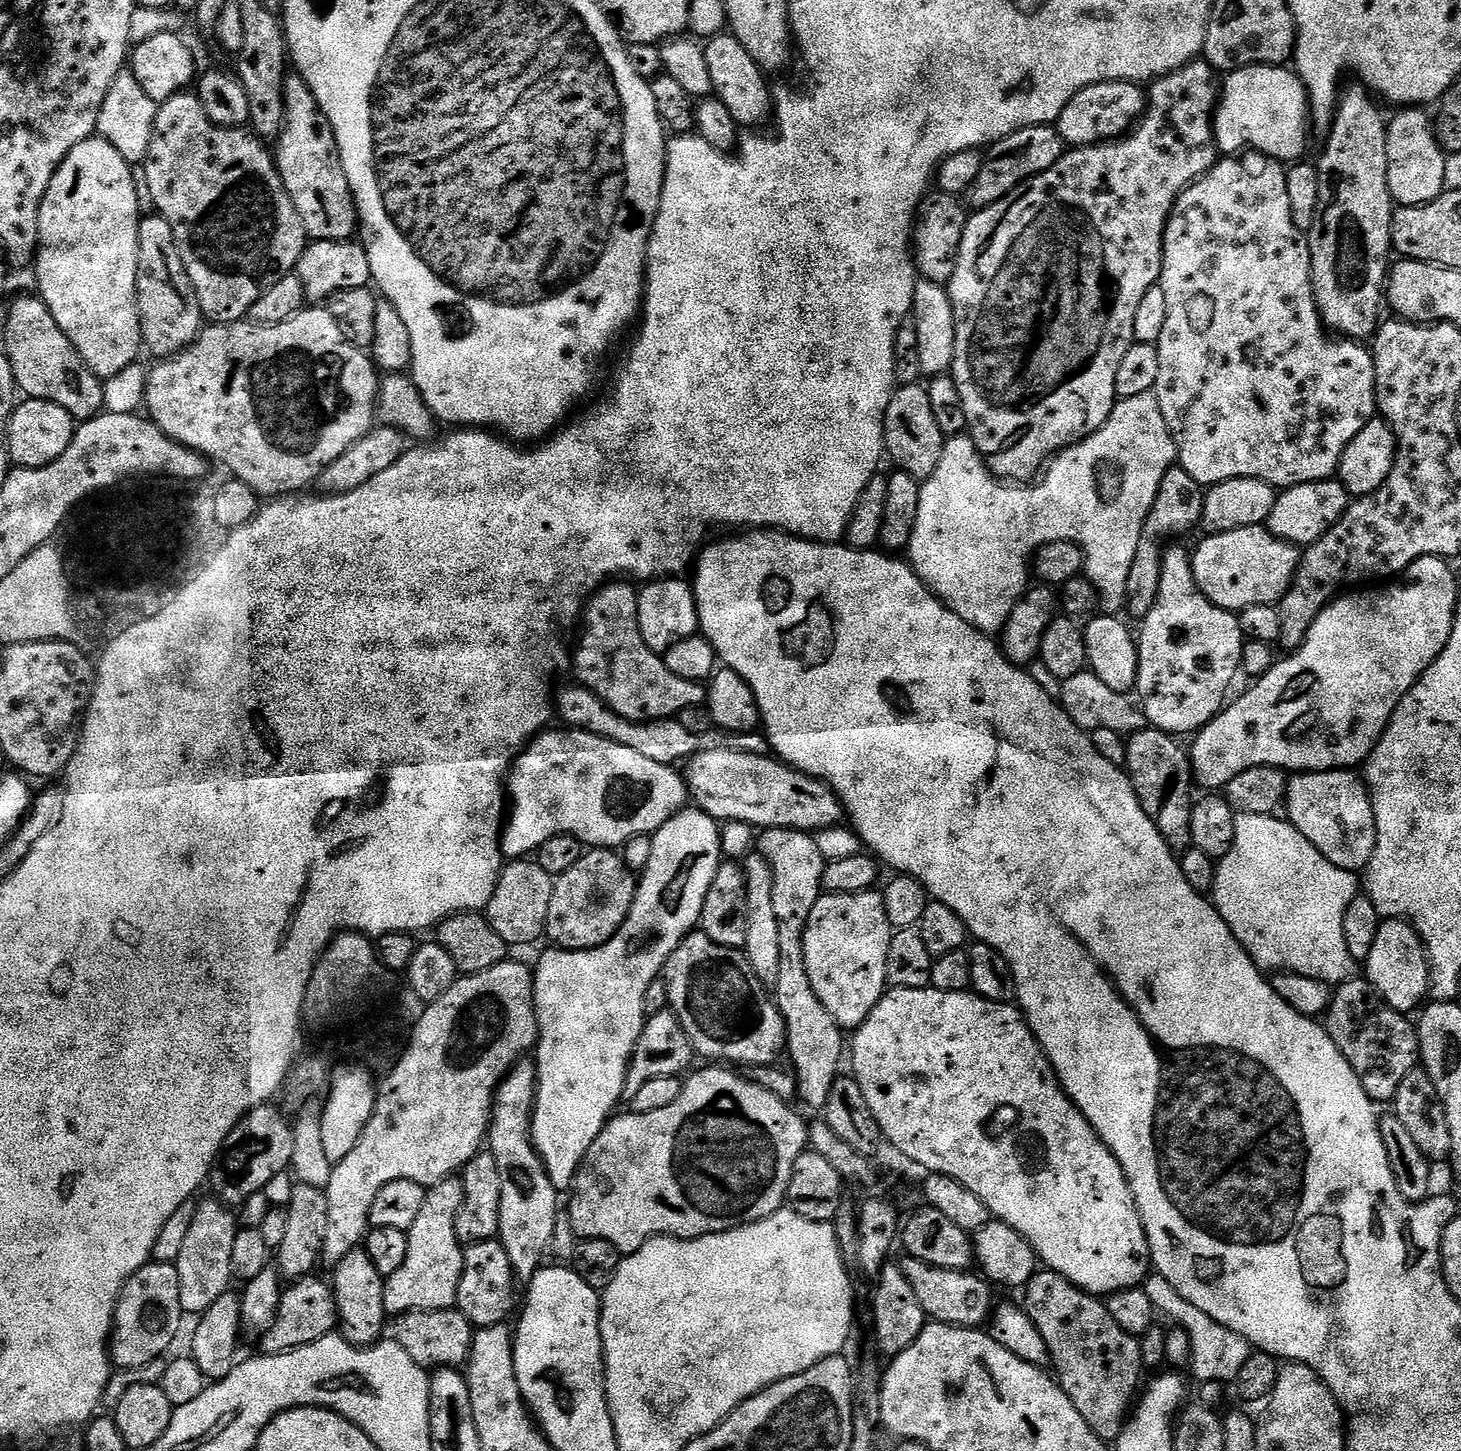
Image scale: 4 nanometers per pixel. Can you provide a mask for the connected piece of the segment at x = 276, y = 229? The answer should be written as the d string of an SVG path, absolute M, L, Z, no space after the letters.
M185 90L177 96L171 96L163 101L156 109L154 118L154 134L150 142L150 150L146 154L142 167L146 170L146 196L152 199L152 204L159 215L170 222L170 230L174 230L174 242L178 246L178 254L182 254L182 262L186 266L186 274L190 274L190 282L196 291L196 297L200 303L200 314L205 321L212 324L235 324L247 317L250 306L262 298L264 291L274 282L281 280L283 276L295 273L296 264L302 258L304 249L310 241L306 230L302 226L302 218L298 218L298 210L294 210L294 202L290 202L286 186L280 177L280 171L276 169L276 161L273 153L266 149L265 141L251 131L244 128L219 128L214 121L202 110L202 102L195 91Z

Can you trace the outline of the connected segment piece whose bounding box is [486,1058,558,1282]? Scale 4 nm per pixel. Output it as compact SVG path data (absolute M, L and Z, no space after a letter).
M525 1058L505 1076L492 1103L492 1122L488 1126L487 1151L494 1154L494 1162L498 1162L498 1174L502 1178L502 1206L498 1214L500 1230L498 1239L506 1254L510 1254L510 1264L516 1271L517 1281L527 1282L534 1273L540 1271L545 1263L544 1255L548 1247L553 1247L556 1239L556 1187L550 1182L548 1171L540 1161L536 1148L532 1145L532 1110L536 1106L536 1066L531 1059Z

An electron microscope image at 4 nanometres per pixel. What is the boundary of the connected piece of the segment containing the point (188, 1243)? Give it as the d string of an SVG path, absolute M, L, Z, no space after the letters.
M215 1198L196 1204L194 1222L190 1222L190 1231L182 1242L182 1254L178 1254L175 1262L185 1313L204 1313L210 1306L214 1306L214 1302L218 1302L218 1298L222 1298L224 1292L233 1287L232 1259L237 1231L238 1216L229 1205Z

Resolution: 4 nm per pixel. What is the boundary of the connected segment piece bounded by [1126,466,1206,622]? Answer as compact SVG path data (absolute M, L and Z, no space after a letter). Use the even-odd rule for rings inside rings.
M1179 466L1173 467L1164 484L1160 488L1160 497L1148 515L1146 526L1142 530L1142 538L1138 542L1138 554L1134 554L1134 566L1130 566L1130 578L1126 578L1126 612L1142 622L1154 610L1154 602L1158 602L1158 590L1162 586L1162 549L1169 543L1171 536L1180 536L1192 527L1197 527L1204 509L1205 489L1186 470ZM1164 544L1164 545L1163 545ZM1161 547L1161 548L1160 548Z

